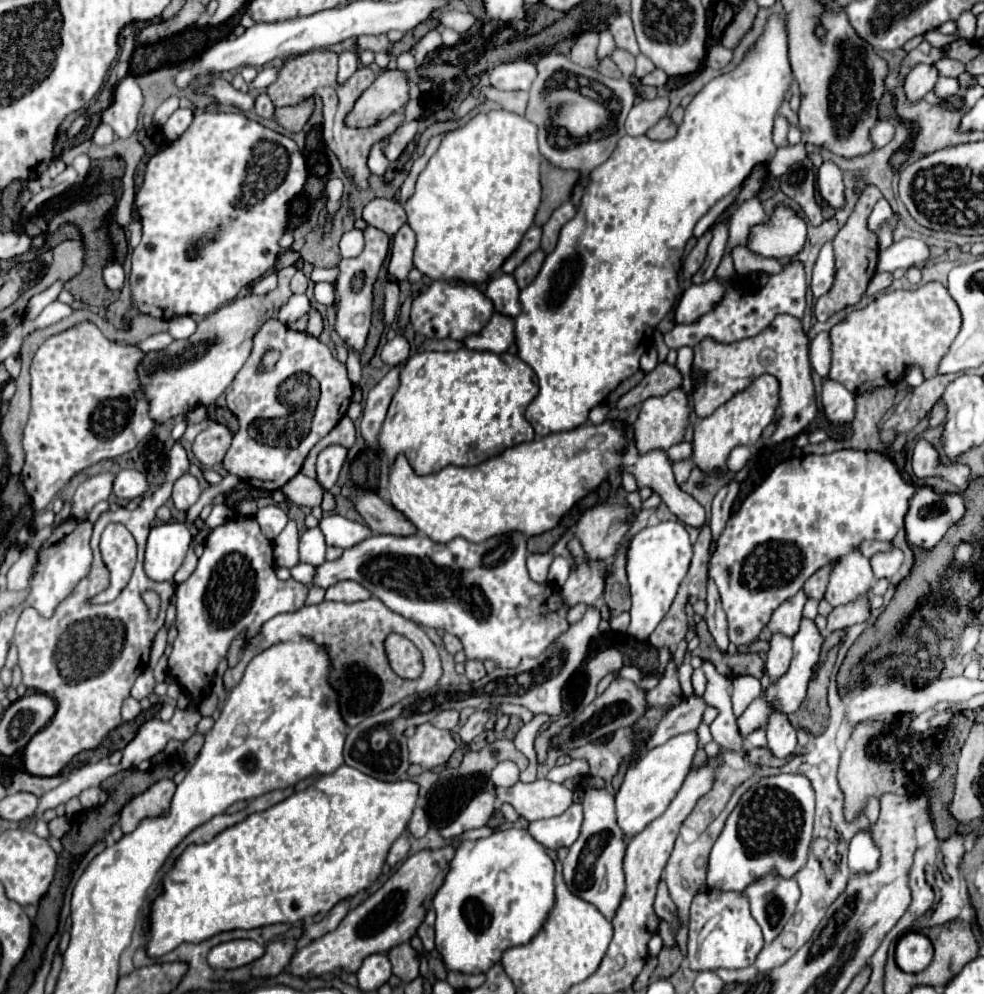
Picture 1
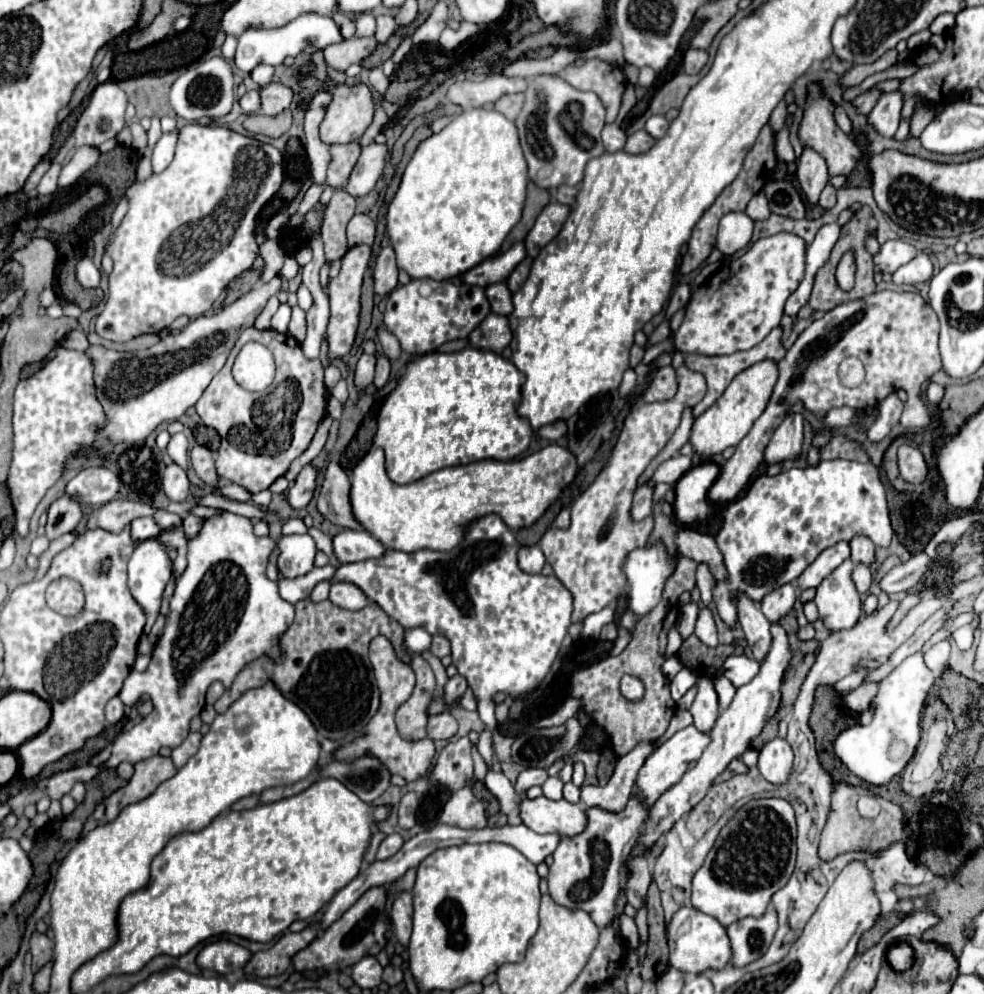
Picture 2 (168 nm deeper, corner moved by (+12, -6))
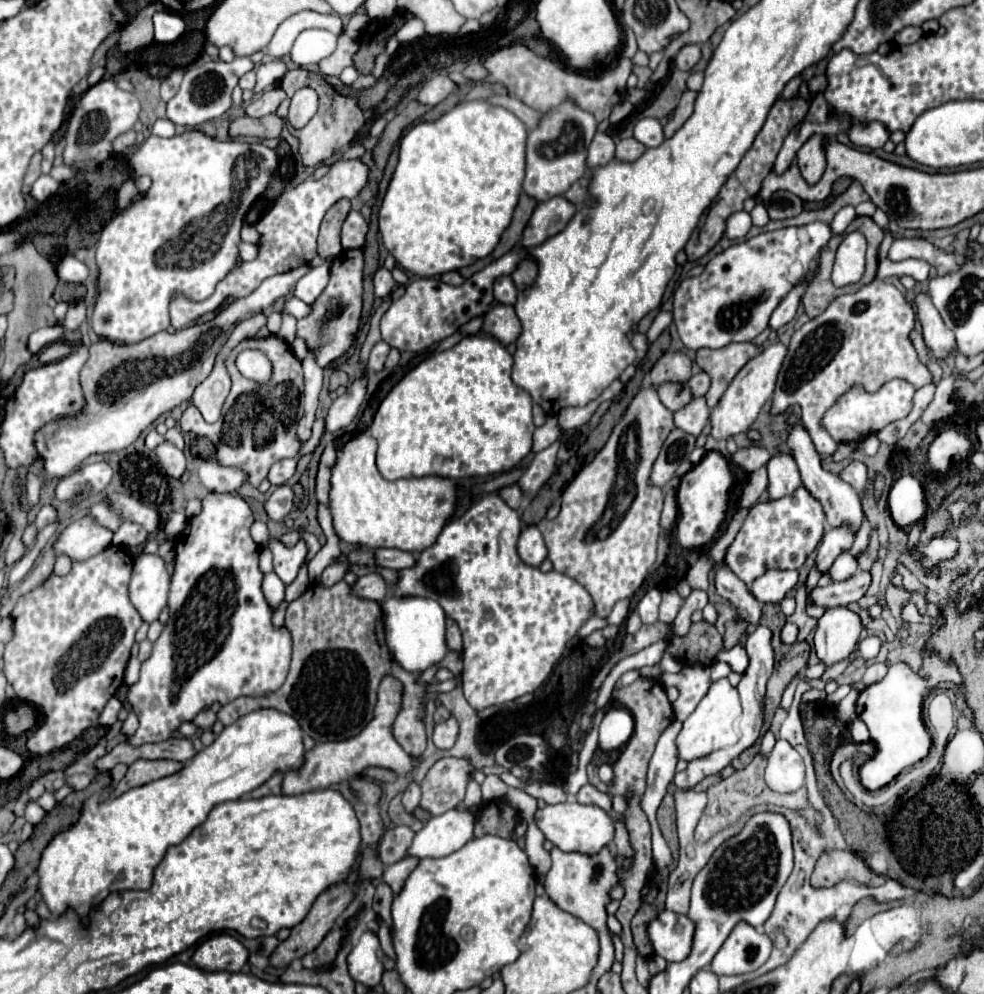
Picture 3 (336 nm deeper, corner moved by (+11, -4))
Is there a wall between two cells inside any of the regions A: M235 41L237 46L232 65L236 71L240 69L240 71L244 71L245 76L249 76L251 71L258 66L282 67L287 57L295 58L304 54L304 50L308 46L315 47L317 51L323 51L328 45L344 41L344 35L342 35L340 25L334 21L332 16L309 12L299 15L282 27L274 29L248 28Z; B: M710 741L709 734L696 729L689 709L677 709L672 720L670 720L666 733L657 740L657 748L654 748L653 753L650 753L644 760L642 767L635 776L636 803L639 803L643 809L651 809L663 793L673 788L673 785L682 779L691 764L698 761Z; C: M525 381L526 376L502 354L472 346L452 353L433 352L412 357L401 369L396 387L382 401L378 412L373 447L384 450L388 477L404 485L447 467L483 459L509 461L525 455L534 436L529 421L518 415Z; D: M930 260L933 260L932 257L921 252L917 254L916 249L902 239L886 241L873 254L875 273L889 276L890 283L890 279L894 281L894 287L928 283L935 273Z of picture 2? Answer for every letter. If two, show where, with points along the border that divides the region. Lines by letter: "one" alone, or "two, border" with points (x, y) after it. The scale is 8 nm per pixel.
A: one
B: two, border (693, 724), (674, 732), (657, 746)
C: one
D: two, border (916, 253), (908, 262), (902, 264), (888, 275)

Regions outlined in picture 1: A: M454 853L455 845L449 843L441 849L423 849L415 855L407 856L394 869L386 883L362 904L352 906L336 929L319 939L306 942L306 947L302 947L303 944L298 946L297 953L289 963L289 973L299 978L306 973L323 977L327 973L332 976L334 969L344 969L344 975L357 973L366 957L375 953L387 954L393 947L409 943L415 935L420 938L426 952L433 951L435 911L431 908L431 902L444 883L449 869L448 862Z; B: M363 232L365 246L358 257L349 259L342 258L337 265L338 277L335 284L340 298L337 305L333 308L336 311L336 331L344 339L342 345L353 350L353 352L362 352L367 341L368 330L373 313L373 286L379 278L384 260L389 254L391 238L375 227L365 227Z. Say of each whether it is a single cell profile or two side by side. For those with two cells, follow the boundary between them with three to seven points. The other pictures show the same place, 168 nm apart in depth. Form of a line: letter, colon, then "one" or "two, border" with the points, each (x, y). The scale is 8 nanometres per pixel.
A: two, border (430, 908), (425, 912), (415, 934)
B: one

